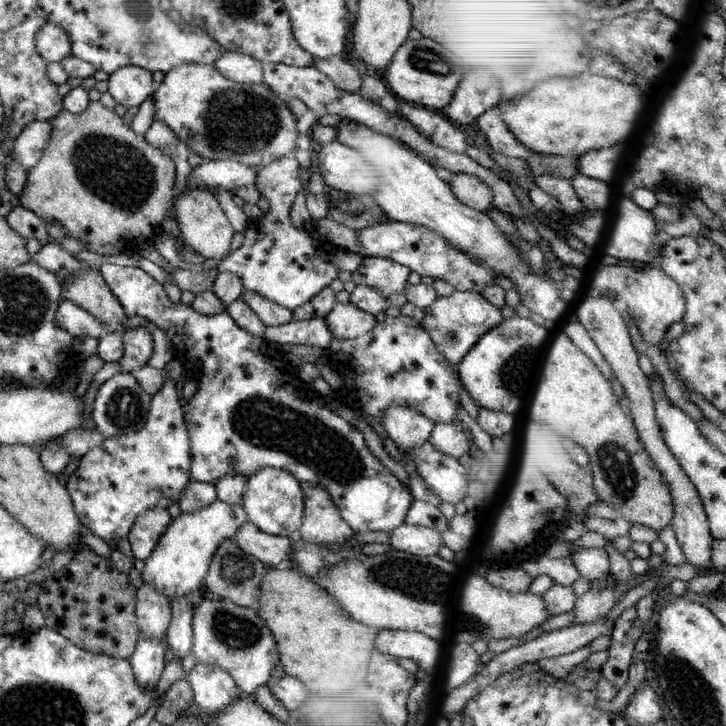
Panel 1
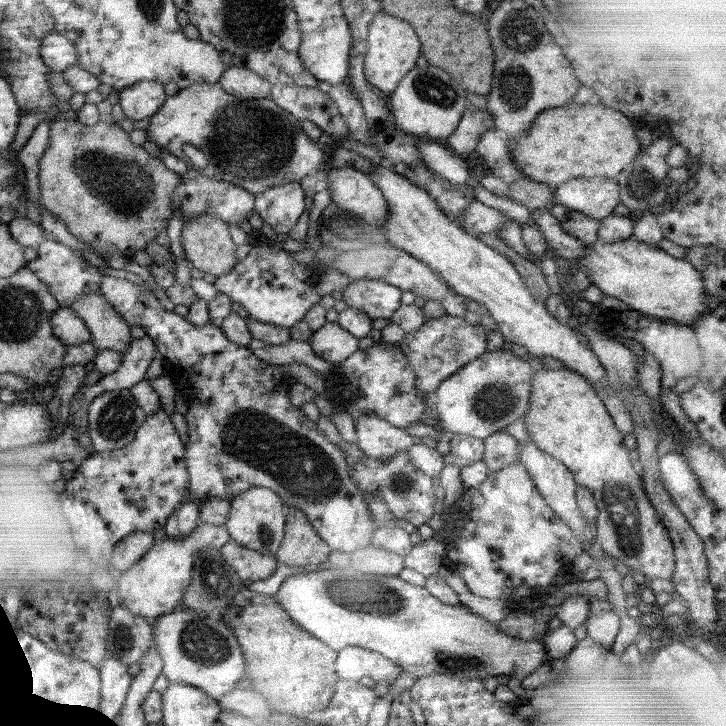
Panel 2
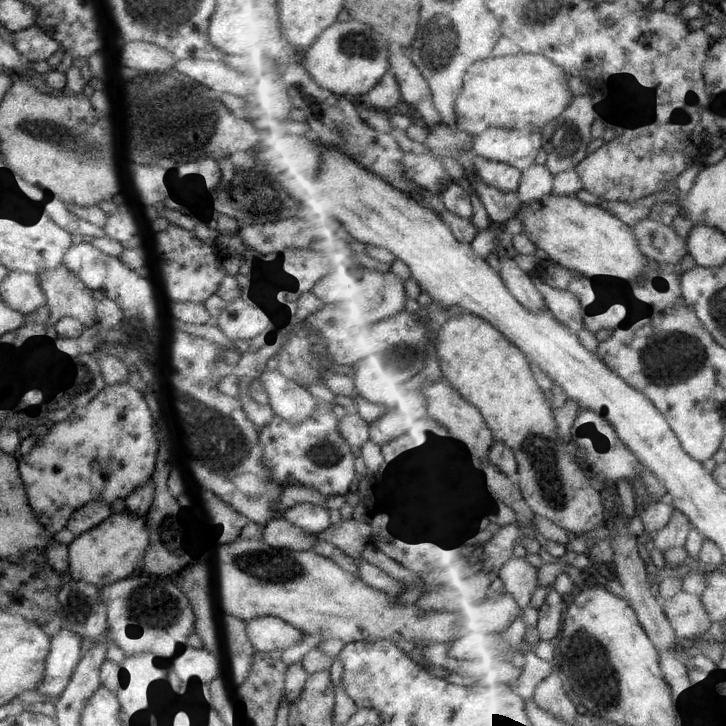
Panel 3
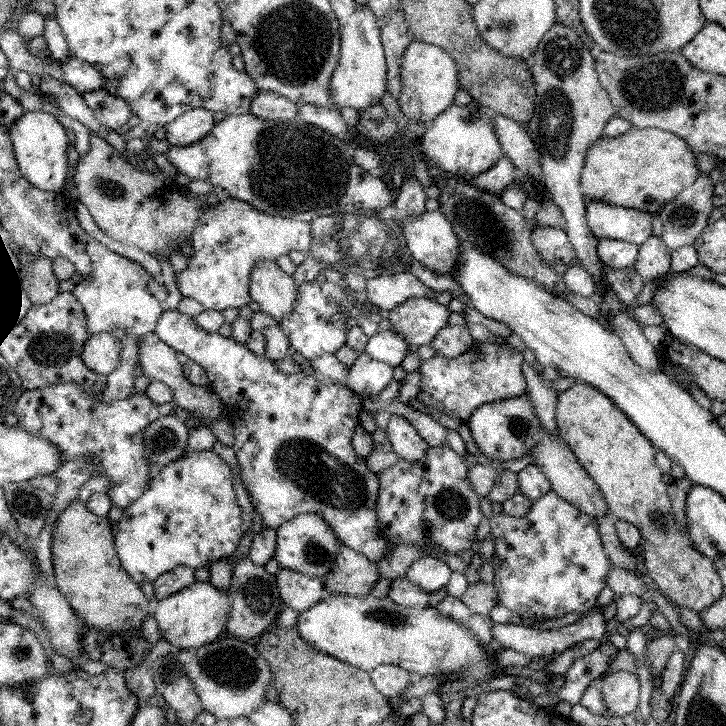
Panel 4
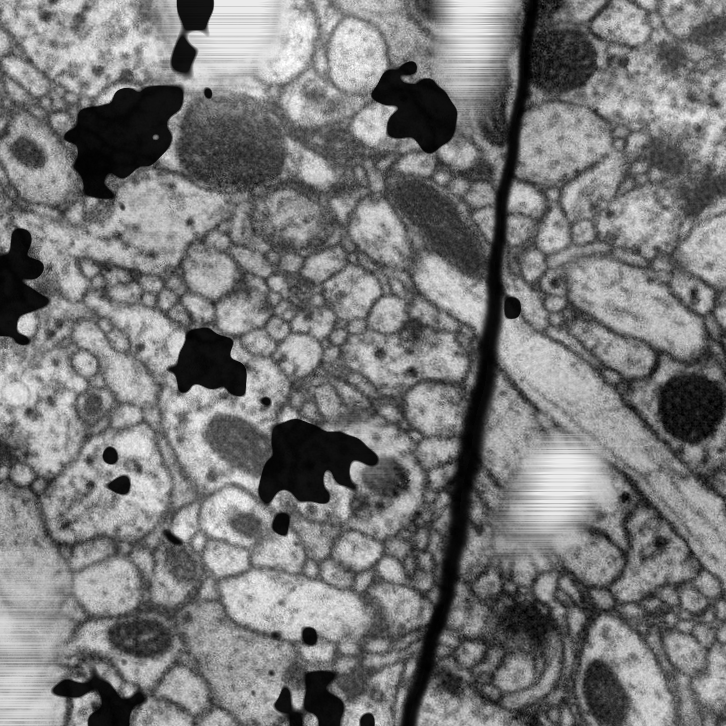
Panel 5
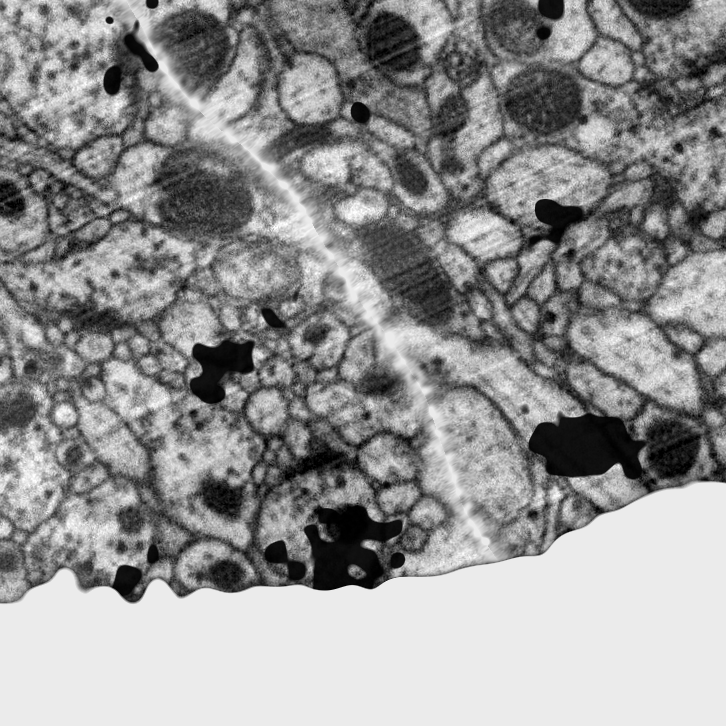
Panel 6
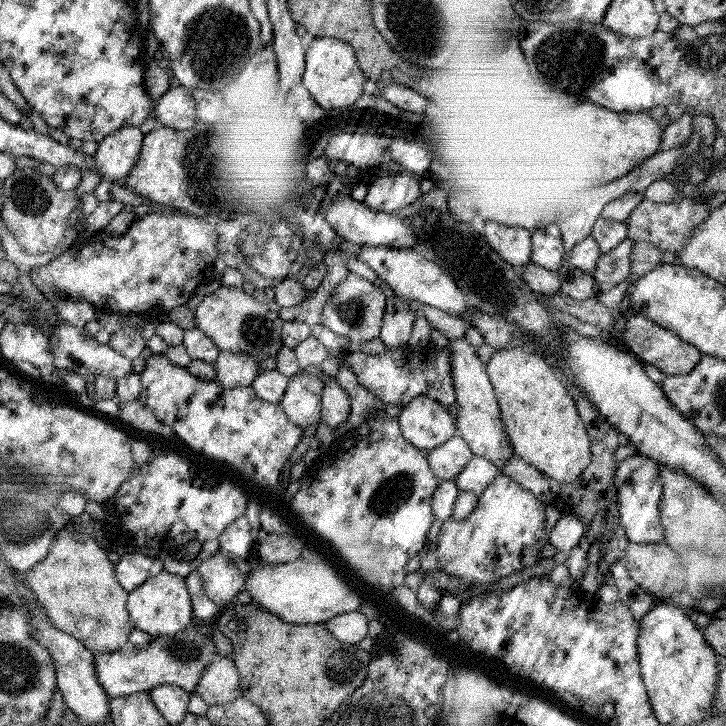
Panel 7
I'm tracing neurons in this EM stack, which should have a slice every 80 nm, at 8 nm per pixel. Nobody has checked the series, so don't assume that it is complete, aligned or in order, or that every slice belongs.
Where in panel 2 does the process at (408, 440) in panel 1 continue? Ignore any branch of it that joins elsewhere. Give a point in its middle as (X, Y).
(376, 437)

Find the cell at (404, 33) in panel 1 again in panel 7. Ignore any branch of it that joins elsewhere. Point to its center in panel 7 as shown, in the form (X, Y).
(335, 78)

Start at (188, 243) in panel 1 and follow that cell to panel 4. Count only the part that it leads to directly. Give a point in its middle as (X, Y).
(275, 294)

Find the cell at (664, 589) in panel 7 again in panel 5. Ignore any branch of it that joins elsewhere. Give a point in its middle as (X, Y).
(597, 563)

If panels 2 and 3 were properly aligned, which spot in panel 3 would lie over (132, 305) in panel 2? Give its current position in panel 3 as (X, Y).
(91, 269)

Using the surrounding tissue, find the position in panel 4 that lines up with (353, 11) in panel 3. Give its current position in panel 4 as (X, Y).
(471, 86)

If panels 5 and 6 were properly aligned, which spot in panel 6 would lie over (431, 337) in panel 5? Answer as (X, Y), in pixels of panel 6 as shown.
(394, 385)

